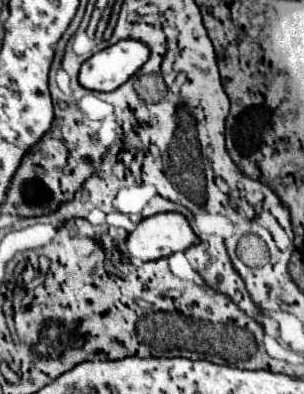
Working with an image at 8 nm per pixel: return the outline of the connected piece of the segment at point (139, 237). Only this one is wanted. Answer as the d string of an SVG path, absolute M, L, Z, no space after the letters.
M159 213L137 223L125 239L125 249L141 261L155 261L199 243L187 219L179 213Z

